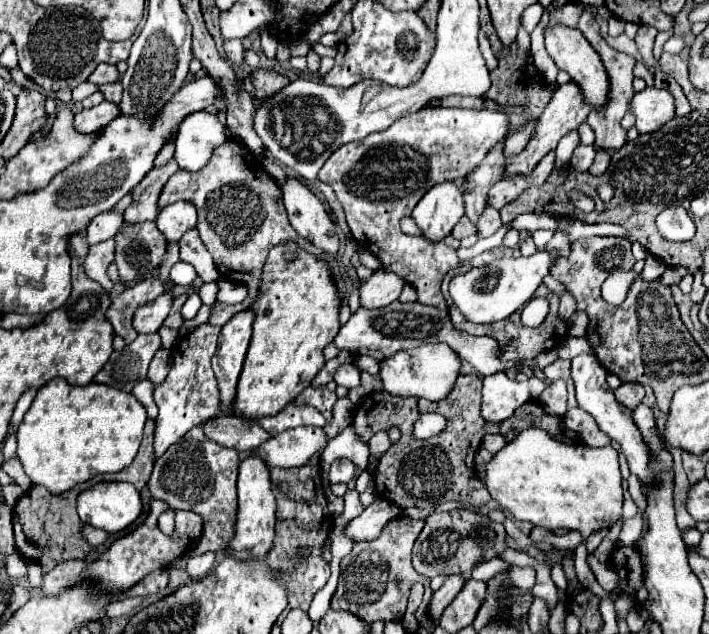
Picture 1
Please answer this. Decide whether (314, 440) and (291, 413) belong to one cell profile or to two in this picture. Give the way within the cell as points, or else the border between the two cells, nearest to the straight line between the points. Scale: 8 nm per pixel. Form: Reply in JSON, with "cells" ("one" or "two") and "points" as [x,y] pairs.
{"cells":"two","points":[[271,437],[277,436],[278,434],[285,432],[286,430],[302,427],[305,425],[323,427]]}

